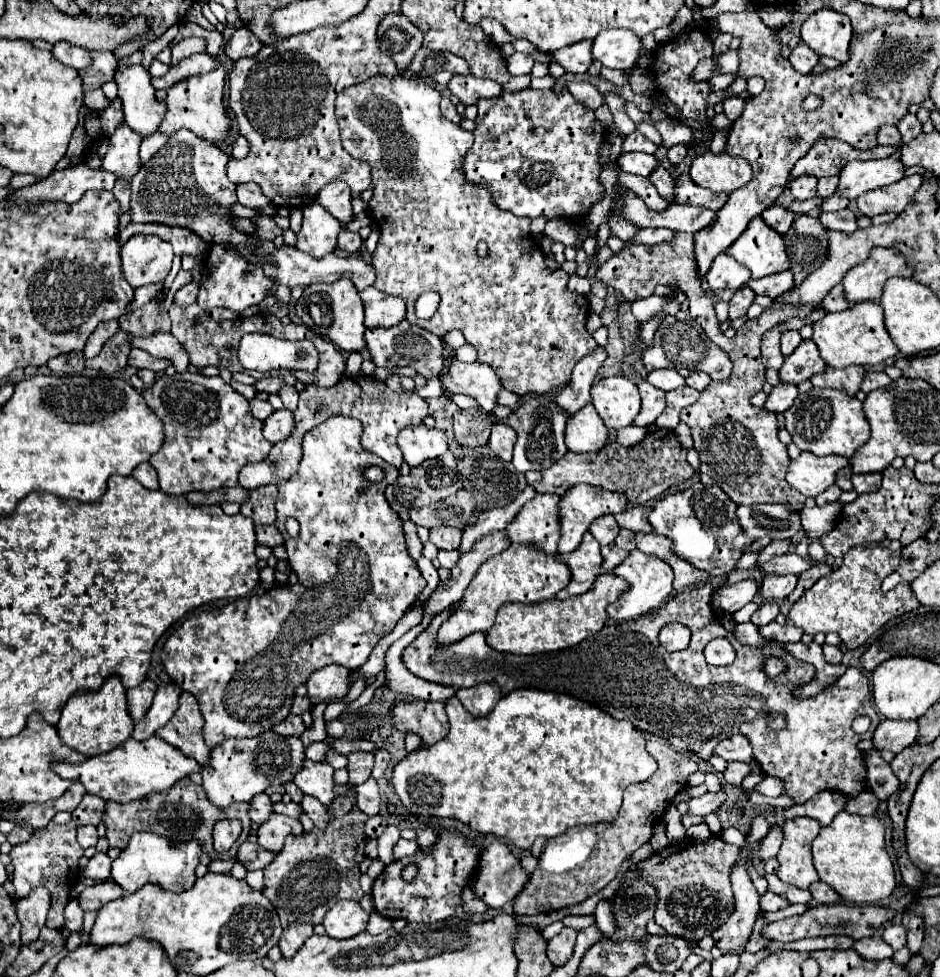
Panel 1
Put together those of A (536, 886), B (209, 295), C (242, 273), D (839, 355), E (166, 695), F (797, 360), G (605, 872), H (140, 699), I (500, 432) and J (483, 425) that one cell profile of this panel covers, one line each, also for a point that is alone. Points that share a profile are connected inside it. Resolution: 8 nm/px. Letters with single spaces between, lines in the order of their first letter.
A G
B C
D
E
F
H
I
J

